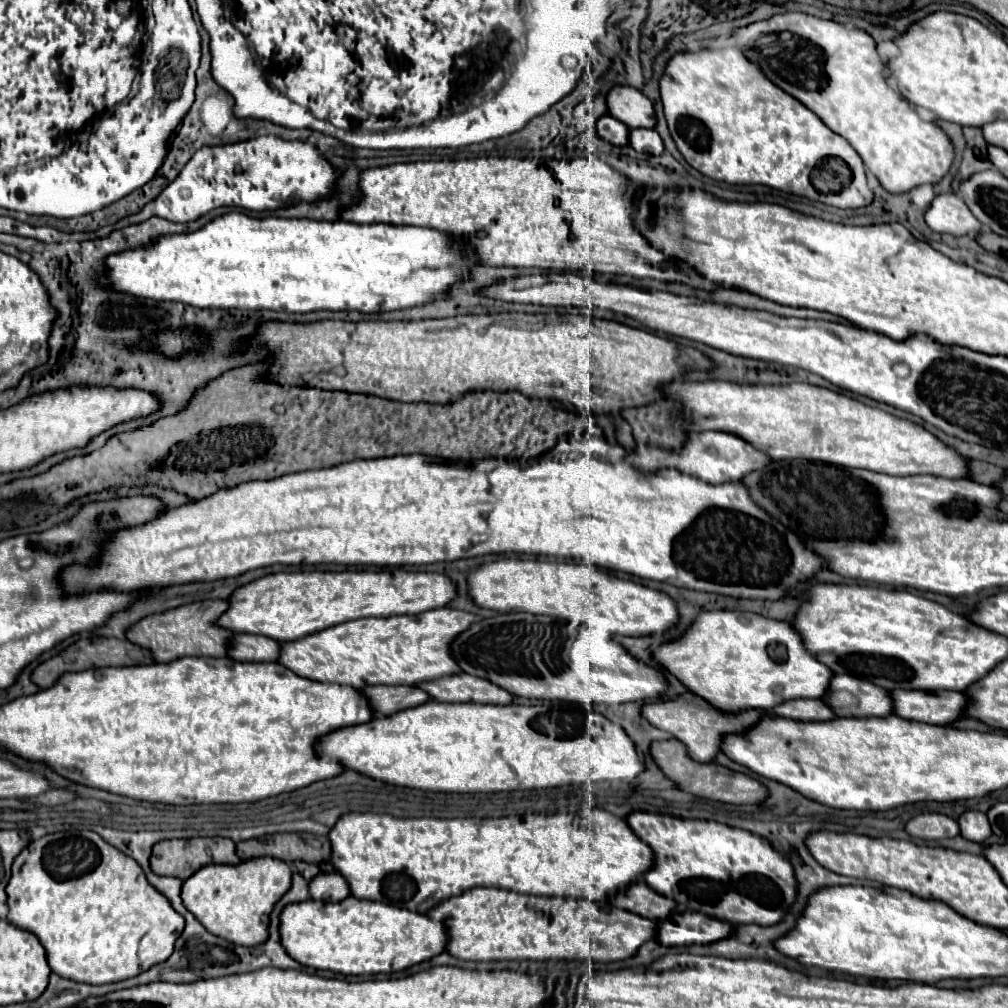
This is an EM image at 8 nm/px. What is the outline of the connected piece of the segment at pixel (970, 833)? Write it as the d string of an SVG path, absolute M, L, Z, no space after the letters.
M968 810L958 818L958 822L960 822L960 836L964 836L964 838L968 838L972 842L982 844L992 834L988 816L984 812Z

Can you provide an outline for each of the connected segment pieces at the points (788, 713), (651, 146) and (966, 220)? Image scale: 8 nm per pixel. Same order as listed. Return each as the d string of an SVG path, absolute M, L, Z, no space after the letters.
M788 700L774 708L776 716L816 722L816 720L834 720L834 710L824 700Z
M636 128L636 130L630 130L628 142L630 142L630 146L636 152L644 152L644 154L652 154L652 156L660 156L664 152L662 138L652 128Z
M958 194L934 196L930 208L924 214L924 220L934 232L948 232L954 236L968 234L974 238L982 230L980 222L974 218Z

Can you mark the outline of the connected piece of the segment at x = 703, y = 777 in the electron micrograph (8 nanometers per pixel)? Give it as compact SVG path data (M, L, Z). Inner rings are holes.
M676 738L652 742L652 756L654 756L656 764L662 768L662 772L670 780L674 780L680 790L686 790L690 794L710 798L710 800L728 802L728 804L760 804L760 802L764 802L768 798L768 788L764 784L760 784L758 780L754 780L752 776L748 776L748 774L734 772L734 770L718 766L718 764L694 762L688 756L686 746Z

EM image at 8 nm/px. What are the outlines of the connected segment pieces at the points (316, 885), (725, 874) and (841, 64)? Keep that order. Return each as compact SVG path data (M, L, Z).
M338 872L318 874L308 882L308 890L312 900L324 900L324 902L340 902L350 896L350 888Z
M630 812L626 818L628 826L634 834L646 842L654 852L652 868L642 876L642 880L680 904L680 908L696 910L718 918L728 924L762 924L770 926L782 920L786 908L794 902L796 896L796 880L792 878L792 866L788 866L786 858L780 858L768 842L756 838L756 834L746 832L742 828L732 828L728 824L720 824L714 820L692 820L692 818L676 818L668 814L654 812Z
M786 12L736 28L730 38L772 84L780 86L786 94L800 100L808 110L820 116L820 120L828 128L846 138L888 192L898 194L908 192L920 184L934 184L948 172L954 158L950 140L934 122L924 122L910 108L910 104L886 84L886 66L876 54L876 44L872 36L864 30L846 28L834 20L814 18L804 12Z

